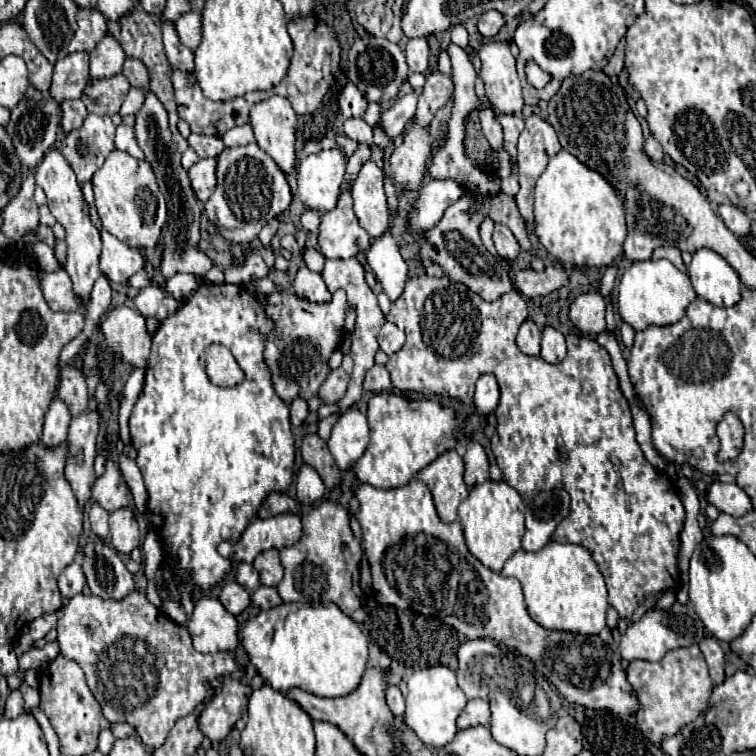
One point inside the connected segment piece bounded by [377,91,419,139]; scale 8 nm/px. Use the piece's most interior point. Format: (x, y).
(394, 120)

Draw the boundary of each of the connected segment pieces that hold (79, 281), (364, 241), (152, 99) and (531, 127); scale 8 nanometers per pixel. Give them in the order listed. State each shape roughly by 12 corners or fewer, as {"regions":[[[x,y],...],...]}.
{"regions":[[[51,149],[35,169],[53,217],[67,231],[65,271],[89,299],[101,235],[65,157]],[[351,193],[321,215],[319,251],[347,259],[367,251]],[[147,91],[135,139],[169,209],[161,275],[205,277],[201,207],[167,111]],[[525,119],[519,135],[517,207],[533,231],[533,189],[561,151],[555,129]]]}

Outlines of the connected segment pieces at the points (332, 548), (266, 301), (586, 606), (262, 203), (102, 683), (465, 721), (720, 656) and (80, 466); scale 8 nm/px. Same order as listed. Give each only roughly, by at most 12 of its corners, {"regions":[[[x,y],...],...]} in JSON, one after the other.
{"regions":[[[325,499],[281,551],[283,601],[361,607],[361,545]],[[283,289],[261,303],[275,393],[311,399],[329,375],[343,291],[311,303]],[[585,547],[519,549],[501,575],[521,581],[547,631],[595,635],[609,607]],[[257,143],[217,157],[205,215],[227,241],[251,243],[291,189]],[[75,595],[57,623],[111,723],[153,749],[233,655],[149,603]],[[471,699],[457,719],[459,729],[489,725],[487,701]],[[705,637],[701,653],[715,685],[725,681],[725,653],[717,639]],[[97,403],[71,421],[65,479],[79,507],[95,483]]]}

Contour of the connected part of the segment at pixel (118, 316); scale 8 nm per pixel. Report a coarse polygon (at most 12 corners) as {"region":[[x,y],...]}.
{"region":[[131,307],[111,311],[99,327],[105,353],[147,367],[151,337]]}

